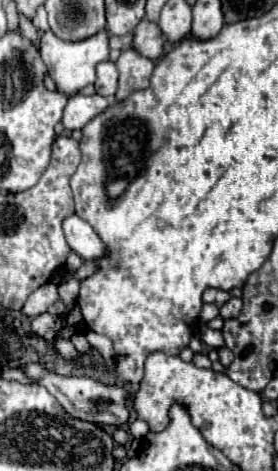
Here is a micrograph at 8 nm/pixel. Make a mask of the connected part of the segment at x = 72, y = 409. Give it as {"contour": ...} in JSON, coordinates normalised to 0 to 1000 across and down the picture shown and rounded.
{"contour":[[[90,771],[68,779],[104,805],[133,809],[140,817],[155,817],[169,830],[183,830],[183,839],[198,839],[198,847],[227,860],[227,868],[299,894],[327,894],[327,898],[378,898],[378,902],[435,902],[464,890],[464,868],[457,868],[457,834],[442,822],[421,817],[371,817],[349,813],[320,800],[241,800],[241,796],[205,796],[198,788],[176,788],[169,779],[147,779],[140,771]]]}

